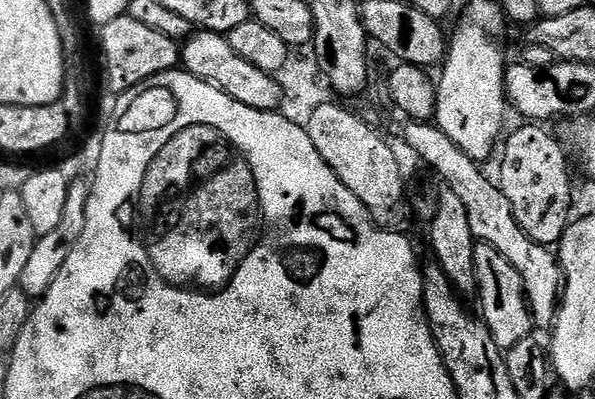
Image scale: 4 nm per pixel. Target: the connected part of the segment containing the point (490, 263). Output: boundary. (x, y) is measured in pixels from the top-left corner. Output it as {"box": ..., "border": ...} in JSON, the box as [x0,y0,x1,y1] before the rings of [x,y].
{"box":[475,242,535,352],"border":[[[477,242],[475,248],[475,268],[477,269],[477,294],[481,298],[480,317],[483,319],[493,343],[503,352],[511,349],[519,340],[530,337],[534,333],[535,323],[529,312],[529,303],[525,297],[525,285],[507,260],[491,248],[491,244]]]}

